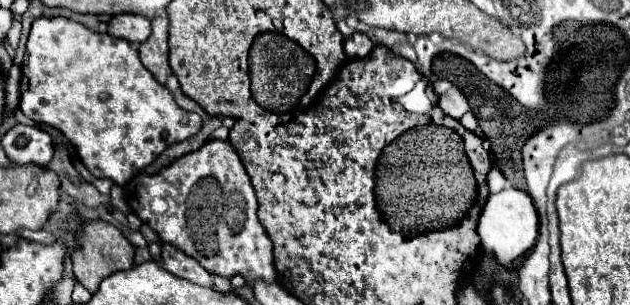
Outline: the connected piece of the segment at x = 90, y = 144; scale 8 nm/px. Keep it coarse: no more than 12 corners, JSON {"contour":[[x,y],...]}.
{"contour":[[42,17],[18,107],[124,185],[202,127],[126,39]]}

